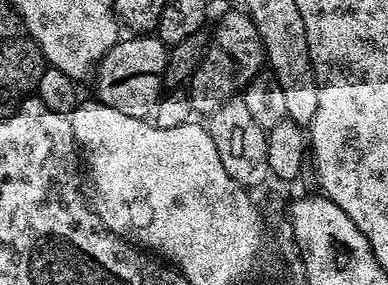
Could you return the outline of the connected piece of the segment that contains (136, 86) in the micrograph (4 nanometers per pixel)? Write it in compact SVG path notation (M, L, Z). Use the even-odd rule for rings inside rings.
M144 33L136 38L140 39L121 38L96 64L95 98L110 105L110 109L118 109L118 113L126 113L126 117L148 119L155 112L165 90L163 74L166 72L169 48L152 33Z

